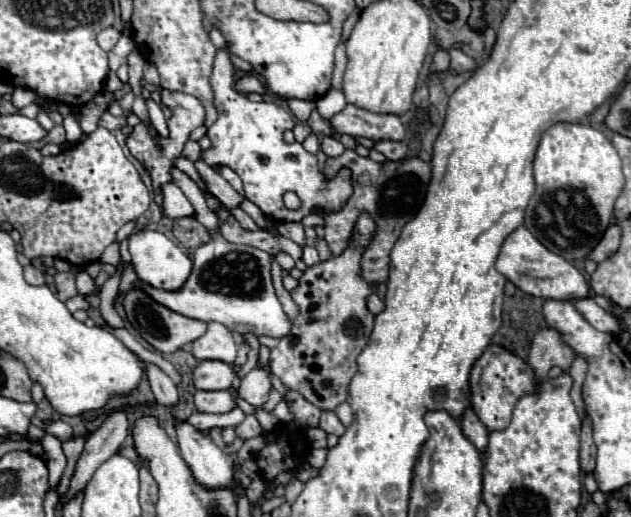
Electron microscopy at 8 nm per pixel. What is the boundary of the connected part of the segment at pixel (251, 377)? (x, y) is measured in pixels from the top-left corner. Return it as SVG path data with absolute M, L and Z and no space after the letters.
M261 347L259 349L259 365L241 379L239 393L251 405L261 407L267 401L271 387L273 385L271 385L271 371L269 371L269 349Z

